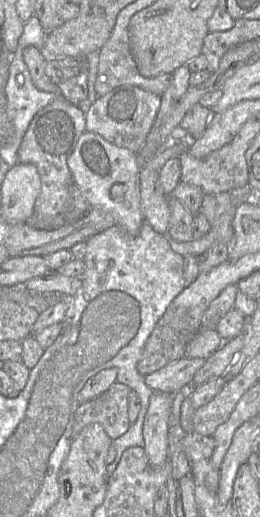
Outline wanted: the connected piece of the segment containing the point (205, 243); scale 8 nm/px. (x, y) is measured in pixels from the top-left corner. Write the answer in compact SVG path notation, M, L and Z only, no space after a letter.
M230 192L205 195L199 212L207 218L210 224L209 232L200 239L187 242L175 241L168 237L171 249L183 256L200 256L215 243L229 245L234 238L233 220L236 208Z

